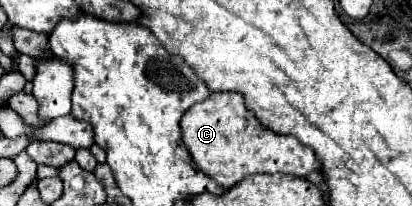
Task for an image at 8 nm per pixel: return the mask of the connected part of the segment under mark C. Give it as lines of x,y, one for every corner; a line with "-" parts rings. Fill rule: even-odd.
212,92
206,100
190,106
180,118
182,140
196,162
196,166
222,188
230,188
250,174
294,174
306,176
318,172
320,164
312,148
300,144
292,136
276,134
262,128
252,110
242,104
242,94
238,92

